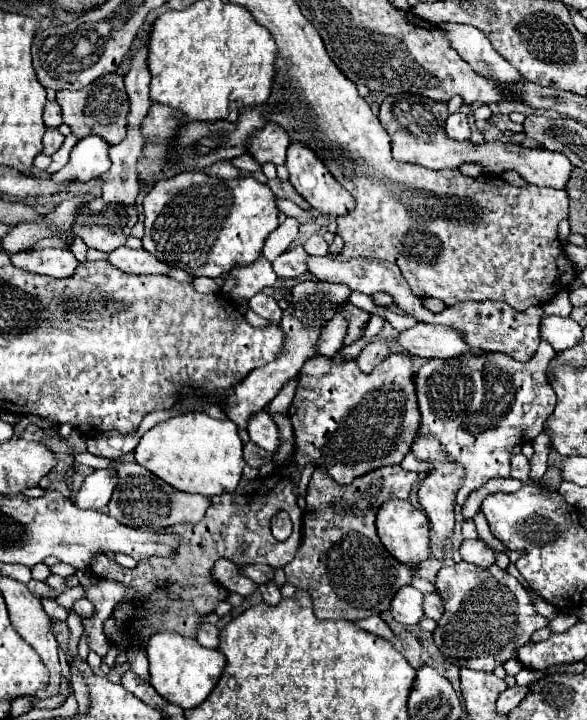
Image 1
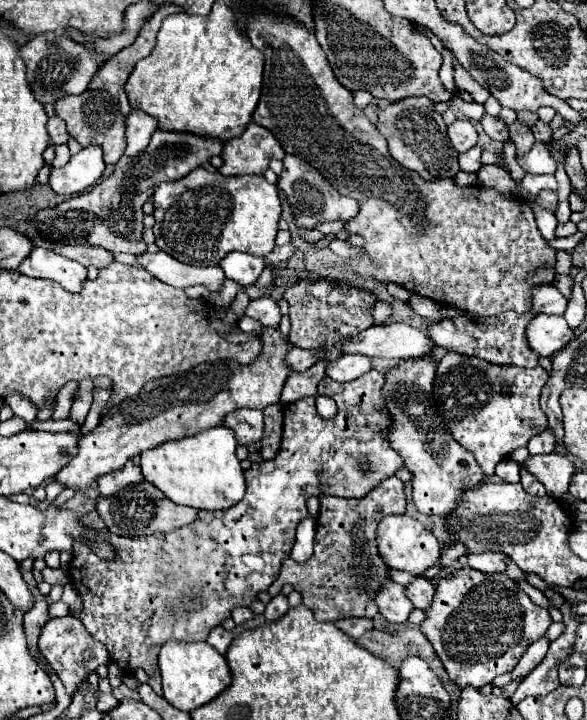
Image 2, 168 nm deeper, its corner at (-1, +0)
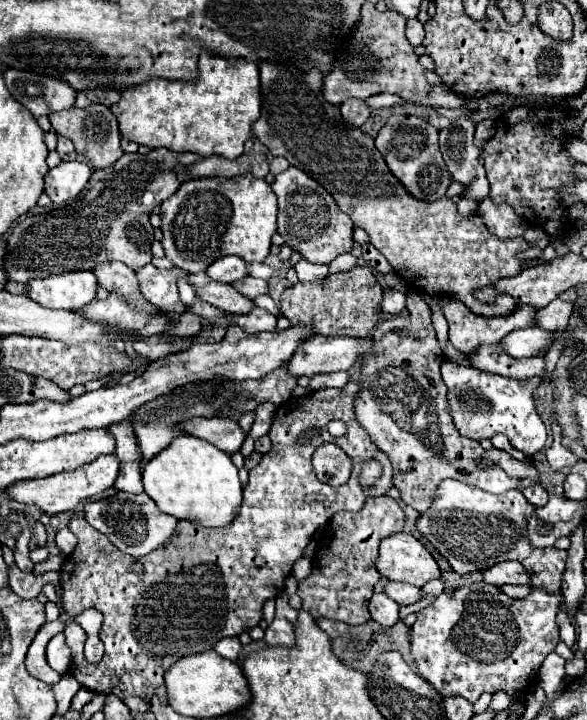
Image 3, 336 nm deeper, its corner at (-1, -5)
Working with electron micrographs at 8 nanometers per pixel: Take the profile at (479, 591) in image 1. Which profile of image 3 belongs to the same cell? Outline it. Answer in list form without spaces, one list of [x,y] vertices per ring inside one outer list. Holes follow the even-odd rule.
[[[485,581],[443,591],[429,607],[417,611],[417,621],[411,627],[411,653],[417,661],[419,673],[443,695],[443,697],[465,697],[475,703],[483,691],[505,689],[511,699],[521,699],[521,691],[537,677],[543,659],[555,649],[559,641],[559,627],[555,615],[563,603],[563,595],[551,597],[543,589],[531,591],[525,599],[511,599],[499,587],[487,585]]]

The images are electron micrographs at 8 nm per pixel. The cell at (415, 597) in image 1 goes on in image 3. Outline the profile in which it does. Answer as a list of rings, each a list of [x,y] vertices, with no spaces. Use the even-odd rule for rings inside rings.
[[[373,593],[371,601],[369,601],[371,619],[385,627],[393,627],[397,621],[401,621],[399,609],[401,609],[399,603],[395,603],[391,597],[387,597],[387,593]]]

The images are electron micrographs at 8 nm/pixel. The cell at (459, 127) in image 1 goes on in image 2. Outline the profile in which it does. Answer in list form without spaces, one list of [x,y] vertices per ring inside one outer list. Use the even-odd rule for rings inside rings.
[[[455,120],[453,124],[449,124],[447,136],[459,154],[467,152],[471,146],[477,144],[477,132],[469,120]]]

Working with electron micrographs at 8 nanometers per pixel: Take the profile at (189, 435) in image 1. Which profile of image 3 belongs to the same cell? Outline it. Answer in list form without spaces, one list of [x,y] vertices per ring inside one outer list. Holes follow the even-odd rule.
[[[187,435],[155,455],[143,469],[145,493],[163,513],[207,527],[223,527],[235,519],[243,499],[243,485],[231,457],[215,445]]]

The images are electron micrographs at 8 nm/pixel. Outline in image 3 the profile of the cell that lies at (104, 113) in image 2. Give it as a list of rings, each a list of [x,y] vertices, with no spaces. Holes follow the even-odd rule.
[[[101,103],[89,105],[85,109],[71,107],[67,111],[49,113],[49,121],[51,121],[55,133],[69,137],[73,141],[73,145],[75,145],[75,151],[83,153],[93,163],[95,169],[105,169],[105,167],[113,165],[123,155],[123,149],[121,149],[121,143],[119,143],[121,135],[119,135],[117,119],[111,113],[111,109],[101,105]]]

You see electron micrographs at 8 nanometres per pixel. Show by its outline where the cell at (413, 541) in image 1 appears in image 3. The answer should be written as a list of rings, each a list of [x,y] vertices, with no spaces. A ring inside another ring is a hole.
[[[395,533],[381,541],[377,569],[391,581],[411,583],[419,587],[431,579],[441,577],[433,555],[411,533]]]

